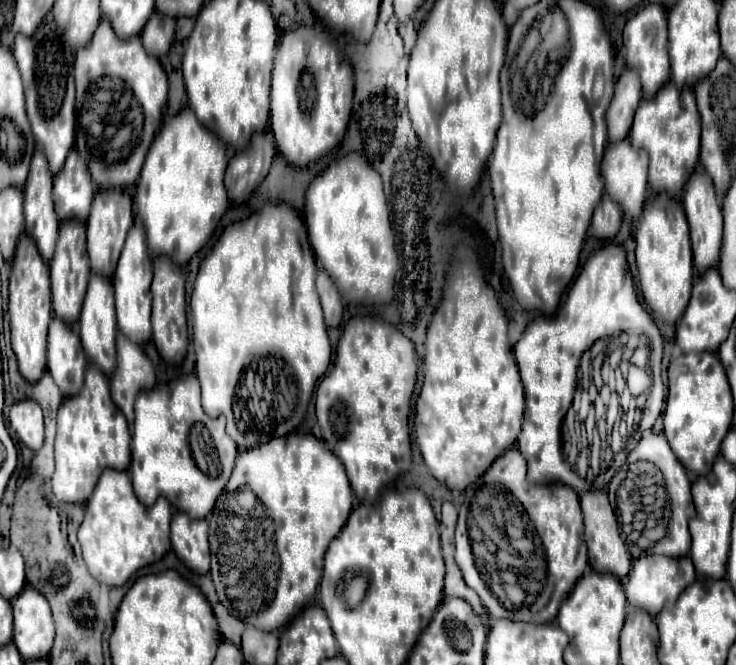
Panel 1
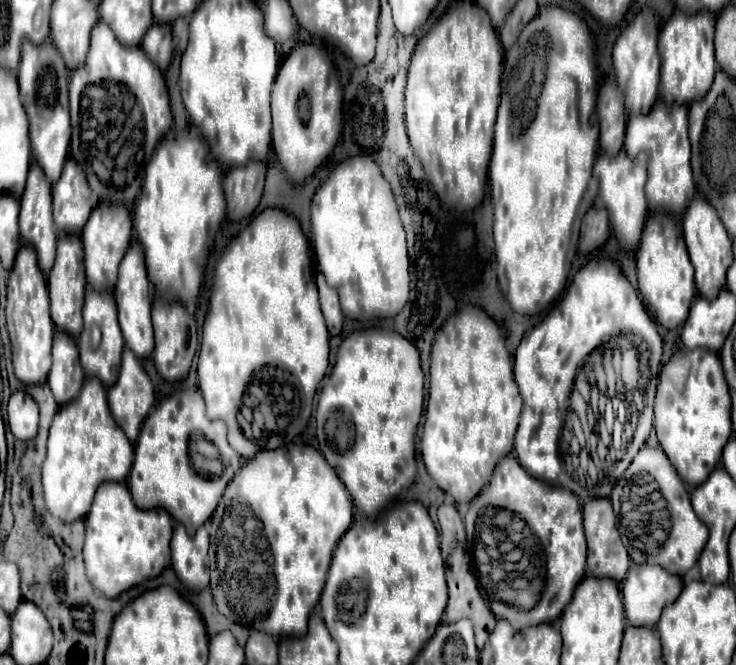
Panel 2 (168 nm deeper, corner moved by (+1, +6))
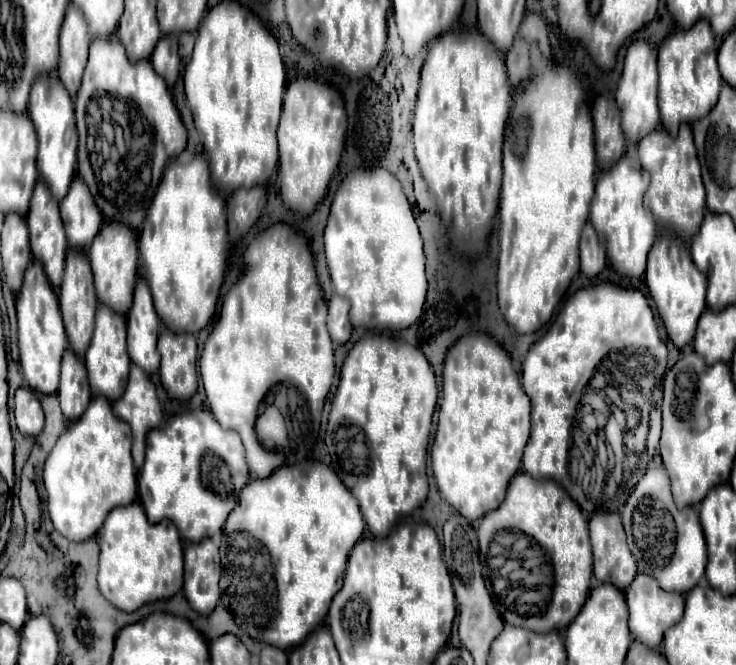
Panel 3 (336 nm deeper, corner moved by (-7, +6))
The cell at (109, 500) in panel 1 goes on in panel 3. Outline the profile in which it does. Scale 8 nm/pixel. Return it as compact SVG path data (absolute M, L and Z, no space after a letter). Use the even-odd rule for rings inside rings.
M134 501L126 507L112 509L102 529L98 531L100 543L100 571L98 585L104 597L118 609L136 611L144 603L156 599L168 599L182 589L184 563L182 563L182 539L176 525L168 519L158 525L150 523L144 509Z

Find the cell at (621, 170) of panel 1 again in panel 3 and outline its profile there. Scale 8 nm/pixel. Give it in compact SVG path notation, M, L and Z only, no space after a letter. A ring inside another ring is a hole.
M624 155L616 165L602 171L596 179L596 195L590 207L590 221L596 225L600 237L606 239L608 259L612 267L624 277L642 277L646 269L646 255L656 239L656 223L648 207L644 205L644 193L648 191L650 175L636 159Z

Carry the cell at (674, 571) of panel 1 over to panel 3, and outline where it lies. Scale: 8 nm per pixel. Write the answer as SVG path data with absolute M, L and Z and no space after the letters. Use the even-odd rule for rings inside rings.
M638 573L632 585L624 591L624 595L630 607L630 631L634 639L644 641L644 645L652 645L652 649L656 649L662 643L662 635L668 629L668 625L680 621L684 613L684 595L676 591L664 591L658 585L658 581L646 573Z

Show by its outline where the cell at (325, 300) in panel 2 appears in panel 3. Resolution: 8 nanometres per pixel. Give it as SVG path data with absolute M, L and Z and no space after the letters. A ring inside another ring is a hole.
M334 293L328 303L328 331L336 345L344 345L350 339L352 325L348 313L350 313L350 301Z

